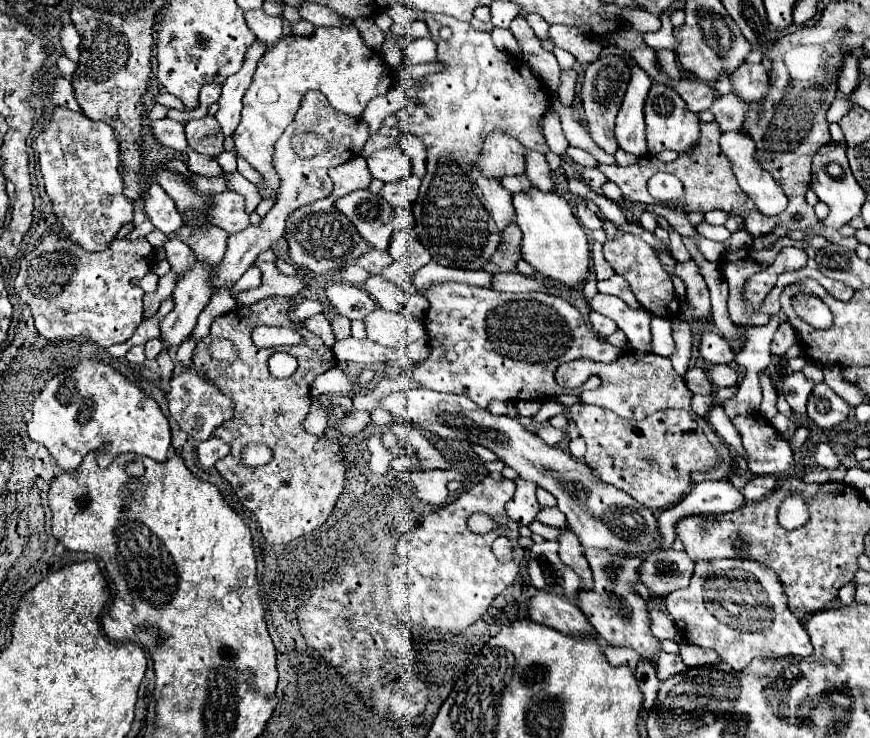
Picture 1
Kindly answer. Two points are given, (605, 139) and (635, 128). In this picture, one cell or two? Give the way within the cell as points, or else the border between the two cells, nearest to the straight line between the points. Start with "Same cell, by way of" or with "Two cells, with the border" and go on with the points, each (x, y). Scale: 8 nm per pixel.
Two cells, with the border (619, 148), (614, 129), (627, 84), (630, 80), (630, 71), (628, 71), (625, 57)

